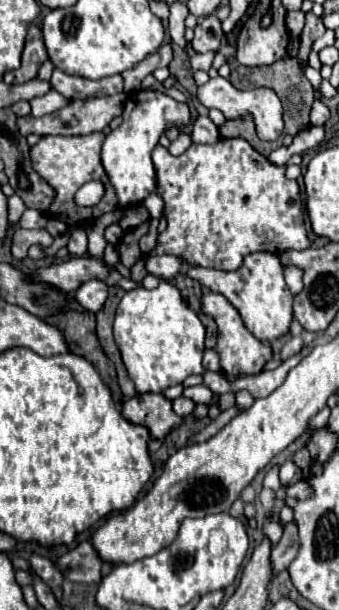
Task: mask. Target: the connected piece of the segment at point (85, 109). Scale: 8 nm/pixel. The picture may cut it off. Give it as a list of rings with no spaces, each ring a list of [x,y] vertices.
[[[116,93],[116,95],[110,95],[110,97],[72,101],[68,107],[62,107],[62,109],[50,113],[50,115],[38,117],[38,119],[32,117],[32,115],[20,117],[18,119],[18,127],[20,127],[22,135],[30,135],[30,133],[36,133],[36,135],[62,135],[62,137],[68,137],[68,135],[88,135],[88,133],[102,131],[114,117],[122,115],[124,101],[126,101],[124,93]]]

